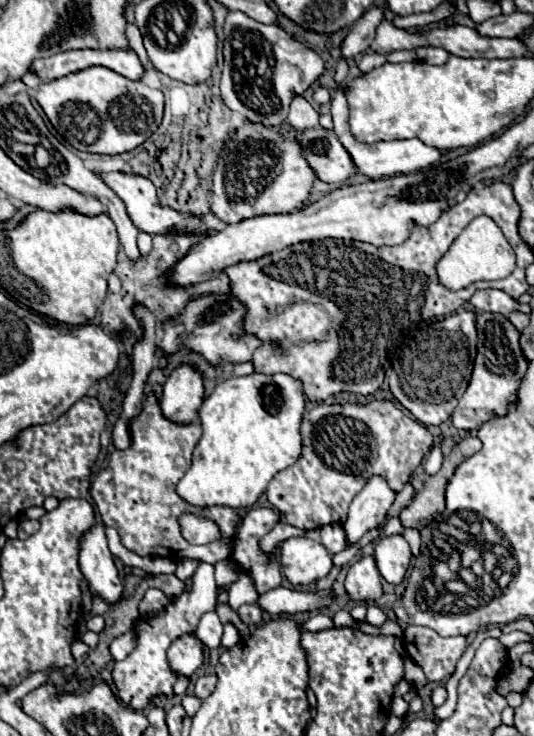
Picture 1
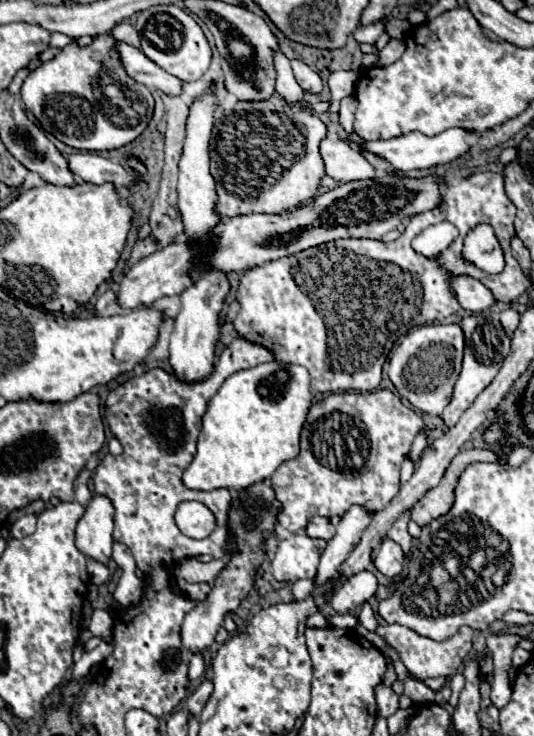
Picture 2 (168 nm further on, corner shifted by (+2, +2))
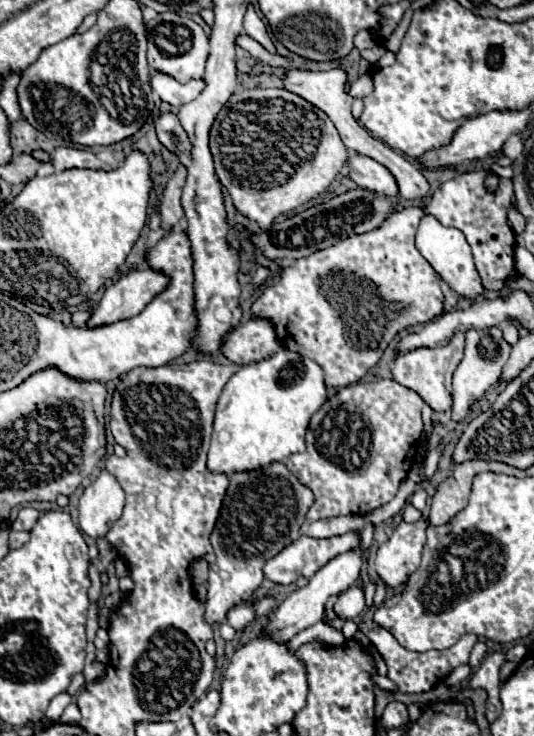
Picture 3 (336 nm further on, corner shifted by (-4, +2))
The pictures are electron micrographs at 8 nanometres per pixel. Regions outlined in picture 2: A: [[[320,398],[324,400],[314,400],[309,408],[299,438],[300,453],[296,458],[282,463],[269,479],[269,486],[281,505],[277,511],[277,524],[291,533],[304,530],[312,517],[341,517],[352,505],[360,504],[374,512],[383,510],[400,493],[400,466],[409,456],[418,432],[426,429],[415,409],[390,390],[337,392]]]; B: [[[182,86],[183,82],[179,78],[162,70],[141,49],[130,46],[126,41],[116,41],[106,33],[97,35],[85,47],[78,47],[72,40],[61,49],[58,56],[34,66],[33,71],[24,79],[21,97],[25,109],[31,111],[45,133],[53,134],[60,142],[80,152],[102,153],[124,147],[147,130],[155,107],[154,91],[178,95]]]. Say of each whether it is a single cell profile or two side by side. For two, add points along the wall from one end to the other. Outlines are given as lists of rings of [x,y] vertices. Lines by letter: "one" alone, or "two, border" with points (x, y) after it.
A: one
B: two, border (116, 41), (112, 48), (116, 52), (124, 71), (136, 81), (154, 90)

